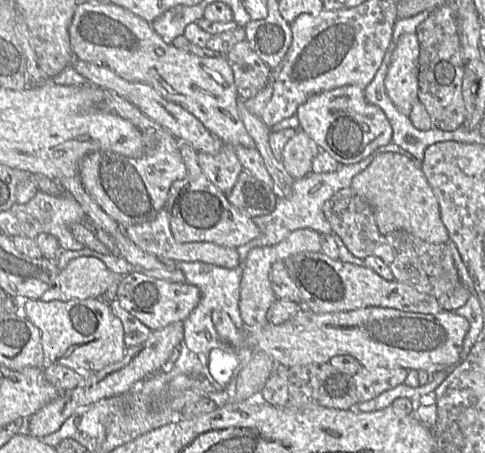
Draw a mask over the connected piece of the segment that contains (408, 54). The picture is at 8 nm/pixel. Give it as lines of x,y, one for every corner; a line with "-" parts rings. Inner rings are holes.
416,33
403,34
393,51
385,78
386,93
407,117
418,99
419,41

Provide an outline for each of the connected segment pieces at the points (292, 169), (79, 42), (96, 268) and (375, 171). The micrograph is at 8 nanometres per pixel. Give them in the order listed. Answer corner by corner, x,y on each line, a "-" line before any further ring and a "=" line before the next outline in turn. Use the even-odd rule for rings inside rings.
299,129
286,143
282,152
282,162
287,172
300,179
311,172
313,159
320,148
303,130
=
79,1
69,26
69,38
75,59
110,68
121,78
153,87
163,98
190,112
217,138
229,146
256,148
238,112
238,94
233,71
225,56
200,57
165,43
152,25
119,5
=
95,257
72,259
62,270
54,283
41,296
44,302
72,299
101,298
111,284
111,271
=
381,153
366,169
354,176
350,187
370,204
376,224
382,234
405,231
429,243
445,244
450,238
448,230
441,220
439,203
422,171
421,162
417,159
412,159
412,161
399,153

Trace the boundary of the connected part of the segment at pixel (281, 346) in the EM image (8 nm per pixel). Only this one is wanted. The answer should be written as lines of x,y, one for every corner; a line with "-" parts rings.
303,307
286,322
238,329
223,310
212,312
219,337
234,347
250,347
268,354
285,366
326,363
336,355
351,355
363,368
405,368
432,373
452,369
460,362
464,338
469,330
466,318
453,311
437,314
406,312
394,308
366,307
352,311
314,313

